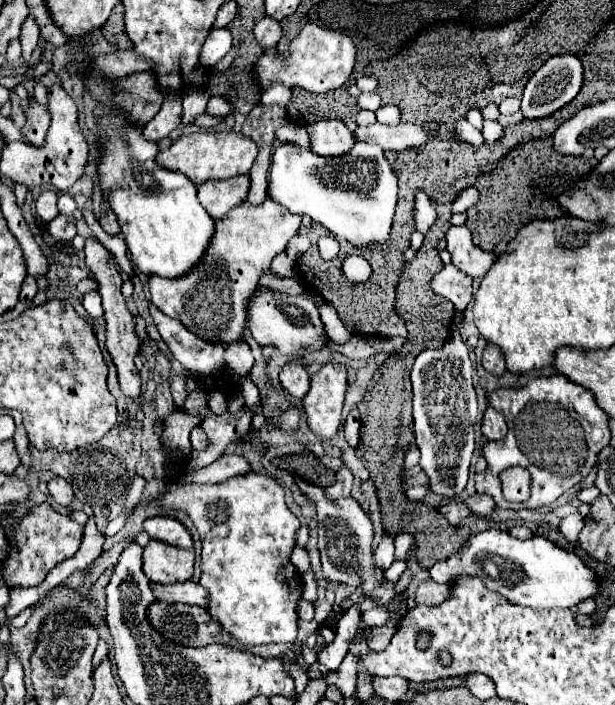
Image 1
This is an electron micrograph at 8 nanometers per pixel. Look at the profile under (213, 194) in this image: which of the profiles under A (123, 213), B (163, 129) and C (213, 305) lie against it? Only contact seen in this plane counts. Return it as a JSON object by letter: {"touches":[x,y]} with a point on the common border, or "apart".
{"A":{"touches":[202,205]},"B":"apart","C":{"touches":[231,210]}}

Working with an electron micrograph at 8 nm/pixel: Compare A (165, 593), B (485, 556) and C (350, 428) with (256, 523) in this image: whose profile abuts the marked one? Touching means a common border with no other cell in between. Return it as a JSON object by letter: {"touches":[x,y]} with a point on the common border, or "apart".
{"A":{"touches":[205,593]},"B":"apart","C":"apart"}

